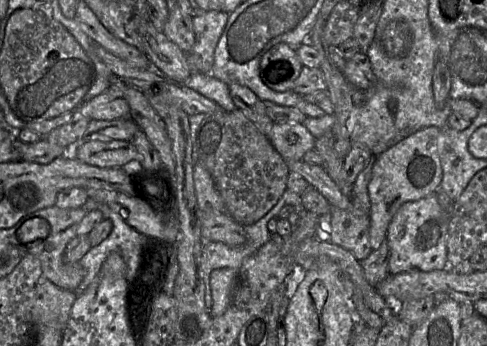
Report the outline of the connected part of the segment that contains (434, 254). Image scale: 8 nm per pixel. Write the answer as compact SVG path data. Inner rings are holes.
M434 192L420 200L409 201L400 206L390 222L386 241L389 247L389 274L411 269L424 272L444 269L447 265L447 235L451 212L447 212Z

